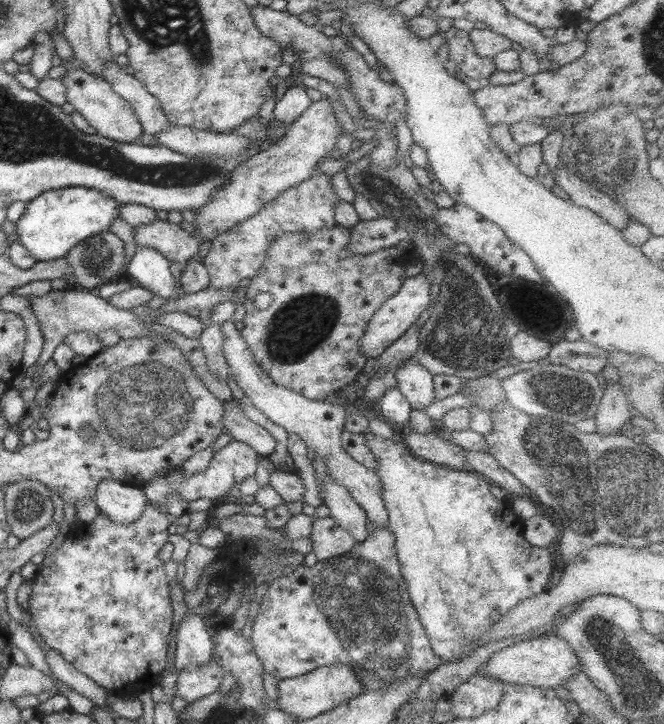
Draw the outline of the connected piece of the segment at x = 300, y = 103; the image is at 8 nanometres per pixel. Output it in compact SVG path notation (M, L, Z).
M293 84L278 94L273 107L273 119L285 125L292 123L311 103L305 90Z

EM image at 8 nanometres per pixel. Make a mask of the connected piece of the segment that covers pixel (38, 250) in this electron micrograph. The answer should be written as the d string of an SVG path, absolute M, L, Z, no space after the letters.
M85 187L57 188L35 197L26 204L23 215L15 224L14 234L19 244L37 261L65 257L75 244L99 232L107 232L109 224L118 217L113 198L98 190Z

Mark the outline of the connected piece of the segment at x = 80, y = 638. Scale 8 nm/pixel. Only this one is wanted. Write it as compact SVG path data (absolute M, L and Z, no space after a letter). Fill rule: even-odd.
M146 502L141 516L137 516L137 520L133 520L131 524L115 524L113 520L109 520L107 516L103 516L97 511L96 517L90 523L79 524L78 528L70 531L61 543L61 545L47 554L43 558L40 565L37 566L34 578L31 580L31 593L28 596L27 611L31 617L31 622L35 625L35 630L40 638L51 649L57 651L65 662L73 665L73 668L81 672L87 678L91 679L94 684L100 688L105 688L115 692L118 696L129 697L149 690L151 687L160 683L161 671L165 669L167 664L167 648L171 634L171 605L169 603L169 589L167 588L167 578L163 571L164 562L158 557L158 552L166 543L167 536L172 530L165 514L161 514L159 510L155 510L151 502Z

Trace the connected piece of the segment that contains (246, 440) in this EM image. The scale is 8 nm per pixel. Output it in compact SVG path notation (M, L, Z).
M235 399L233 401L229 400L222 402L221 409L223 409L223 412L221 412L221 425L227 429L227 435L229 435L233 441L249 445L253 450L255 450L257 456L263 455L267 457L271 452L273 452L273 448L275 448L275 440L273 437L265 428L247 418L242 410L239 410L236 407Z

